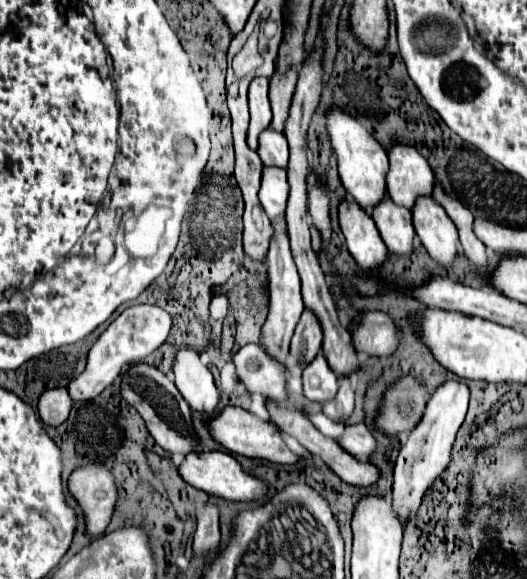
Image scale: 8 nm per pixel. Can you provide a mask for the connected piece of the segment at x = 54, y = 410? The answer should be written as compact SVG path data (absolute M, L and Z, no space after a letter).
M53 388L53 390L43 392L37 408L39 408L39 416L45 424L59 426L69 418L73 400L71 400L67 388Z

